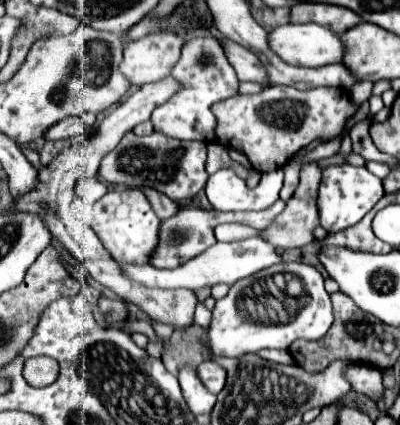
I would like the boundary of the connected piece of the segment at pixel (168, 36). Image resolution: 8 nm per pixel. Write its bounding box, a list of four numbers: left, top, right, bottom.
[120,29,184,87]

